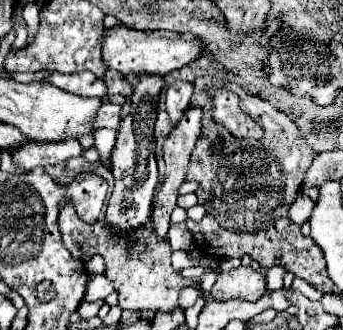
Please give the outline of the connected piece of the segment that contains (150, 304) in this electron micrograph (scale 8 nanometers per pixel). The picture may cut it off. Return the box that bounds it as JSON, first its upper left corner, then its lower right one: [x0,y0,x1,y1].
[59,217,203,311]

